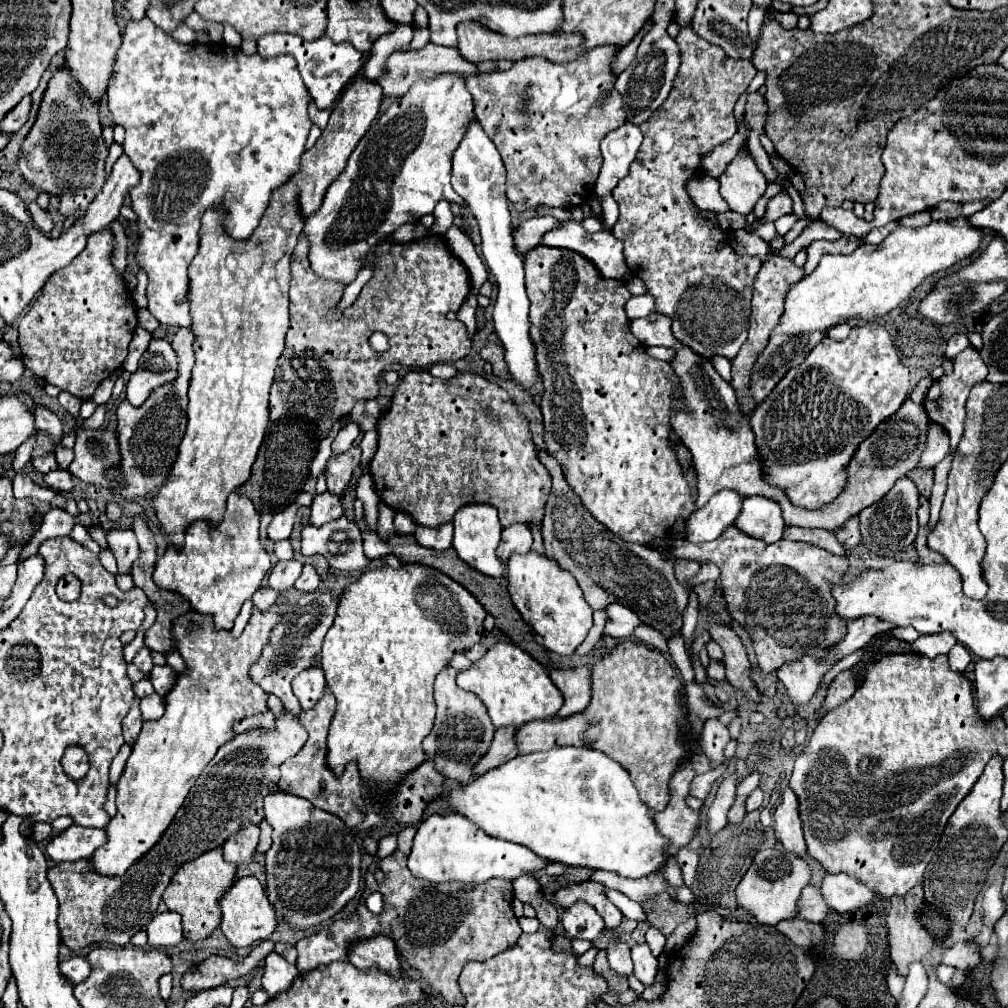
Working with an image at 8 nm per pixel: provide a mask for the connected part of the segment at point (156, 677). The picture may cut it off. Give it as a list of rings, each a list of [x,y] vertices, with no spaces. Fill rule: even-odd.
[[[155,665],[155,667],[151,669],[151,677],[149,677],[149,679],[151,679],[153,687],[155,687],[155,693],[161,695],[161,697],[165,697],[165,695],[169,693],[169,689],[173,687],[175,677],[177,677],[177,673],[175,673],[169,665],[163,665],[163,667]]]

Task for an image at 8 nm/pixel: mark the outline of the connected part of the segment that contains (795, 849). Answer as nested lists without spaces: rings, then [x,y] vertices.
[[[789,787],[781,791],[781,803],[775,809],[773,817],[775,817],[775,837],[783,843],[785,851],[795,853],[799,857],[807,857],[807,845],[803,839],[799,817],[799,801]]]

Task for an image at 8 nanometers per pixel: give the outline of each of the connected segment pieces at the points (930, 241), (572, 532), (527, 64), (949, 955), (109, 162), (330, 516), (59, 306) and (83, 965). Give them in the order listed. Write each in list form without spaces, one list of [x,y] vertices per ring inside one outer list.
[[[967,217],[939,219],[925,227],[897,227],[879,245],[863,245],[851,255],[825,255],[817,269],[795,283],[785,299],[785,311],[773,333],[829,331],[839,319],[873,321],[901,305],[915,287],[933,273],[945,271],[979,251],[983,231]]]
[[[539,451],[539,459],[553,477],[553,487],[541,529],[545,555],[559,561],[561,569],[569,571],[575,577],[593,611],[605,609],[611,603],[621,603],[633,609],[633,613],[641,617],[643,625],[653,627],[665,639],[677,635],[683,625],[683,611],[689,601],[689,589],[705,581],[716,581],[720,575],[719,568],[715,564],[704,563],[693,579],[689,579],[687,583],[677,581],[675,573],[671,571],[669,557],[661,555],[657,549],[633,545],[609,533],[609,529],[597,523],[595,517],[583,507],[573,489],[569,489],[557,461],[547,451]]]
[[[429,43],[419,51],[389,55],[389,59],[385,61],[385,67],[387,67],[385,75],[377,77],[375,81],[377,85],[381,85],[385,97],[403,97],[417,79],[431,79],[435,75],[451,73],[451,71],[463,73],[467,81],[467,89],[475,99],[477,121],[483,127],[483,131],[489,135],[489,139],[497,145],[503,157],[503,163],[507,169],[505,193],[507,193],[507,199],[513,203],[513,207],[517,211],[537,209],[541,205],[571,209],[591,201],[593,185],[601,169],[599,143],[609,131],[625,123],[623,101],[615,89],[615,77],[611,75],[611,63],[615,55],[617,55],[617,49],[613,47],[595,47],[587,51],[585,57],[579,57],[569,65],[557,65],[557,63],[545,61],[543,57],[529,57],[525,61],[517,61],[507,71],[477,75],[475,65],[465,61],[457,49]]]
[[[957,941],[941,953],[943,965],[963,969],[963,971],[971,971],[975,965],[979,965],[979,961],[981,961],[979,945],[975,945],[973,941]]]
[[[112,143],[109,149],[109,155],[106,160],[106,179],[108,179],[112,166],[115,163],[115,161],[124,153],[123,146],[118,143]]]
[[[325,491],[315,497],[315,501],[311,505],[311,525],[321,527],[323,523],[329,523],[341,515],[343,515],[343,509],[341,509],[339,495]]]
[[[111,231],[89,235],[87,247],[65,269],[47,279],[41,295],[19,321],[25,365],[37,377],[79,399],[91,399],[97,385],[123,365],[137,327],[137,311],[127,305],[125,281],[109,261],[111,249]]]
[[[73,957],[73,959],[61,963],[61,973],[67,979],[71,979],[73,985],[79,985],[81,981],[85,981],[85,977],[89,977],[91,965],[89,965],[89,961],[85,961],[85,957]]]

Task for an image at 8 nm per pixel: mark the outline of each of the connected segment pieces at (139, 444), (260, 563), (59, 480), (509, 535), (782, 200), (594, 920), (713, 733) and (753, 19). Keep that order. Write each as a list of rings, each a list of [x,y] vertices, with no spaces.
[[[177,329],[171,343],[173,349],[177,349],[177,357],[179,357],[179,377],[175,379],[175,383],[155,389],[141,407],[133,407],[127,399],[121,401],[117,407],[117,431],[119,431],[119,447],[123,457],[119,471],[127,481],[127,487],[117,489],[117,495],[121,495],[123,499],[131,501],[155,493],[165,483],[165,477],[171,471],[171,465],[177,457],[177,449],[187,427],[187,413],[185,413],[187,387],[189,387],[191,367],[195,363],[193,341],[195,337],[191,329]]]
[[[231,493],[227,497],[225,519],[217,527],[205,521],[189,525],[183,549],[175,551],[167,547],[155,565],[153,581],[157,587],[185,597],[193,611],[211,615],[219,629],[231,629],[243,603],[261,589],[261,581],[269,569],[271,559],[259,543],[259,513],[245,495]]]
[[[51,471],[47,475],[43,475],[43,483],[45,487],[49,489],[55,489],[55,491],[69,491],[71,489],[71,473],[65,473],[65,471]]]
[[[511,525],[503,529],[501,541],[497,547],[497,557],[501,563],[507,563],[513,553],[529,553],[533,545],[533,535],[527,525]]]
[[[781,191],[781,193],[777,193],[777,195],[769,201],[763,221],[765,221],[765,223],[773,223],[775,219],[779,219],[779,217],[783,217],[783,215],[789,215],[789,213],[793,213],[793,201],[791,201],[791,197],[789,197],[787,191]]]
[[[577,901],[569,909],[565,909],[565,913],[561,917],[561,923],[563,923],[565,935],[571,937],[571,939],[593,941],[605,929],[603,919],[599,917],[599,913],[585,901]]]
[[[709,719],[705,723],[701,733],[701,749],[711,761],[723,763],[723,749],[725,749],[725,761],[729,761],[733,757],[735,747],[737,747],[737,741],[729,739],[729,731],[719,719]]]
[[[752,6],[748,15],[749,35],[755,41],[756,45],[758,45],[759,31],[763,24],[766,11],[766,8]]]

